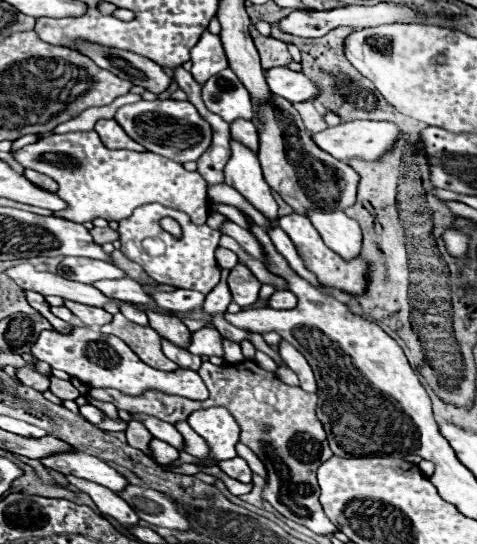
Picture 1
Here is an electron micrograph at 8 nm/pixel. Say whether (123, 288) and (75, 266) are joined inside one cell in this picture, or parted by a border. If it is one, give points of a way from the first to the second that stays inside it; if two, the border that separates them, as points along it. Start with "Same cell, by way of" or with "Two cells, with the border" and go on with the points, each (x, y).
Two cells, with the border (93, 285), (94, 283), (103, 280), (116, 280), (127, 277)

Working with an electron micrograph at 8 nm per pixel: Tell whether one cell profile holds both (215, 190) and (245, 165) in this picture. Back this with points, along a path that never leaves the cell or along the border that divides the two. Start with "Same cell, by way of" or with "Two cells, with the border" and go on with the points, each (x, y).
Two cells, with the border (225, 182), (226, 185), (236, 189), (244, 199), (247, 199), (271, 222)

